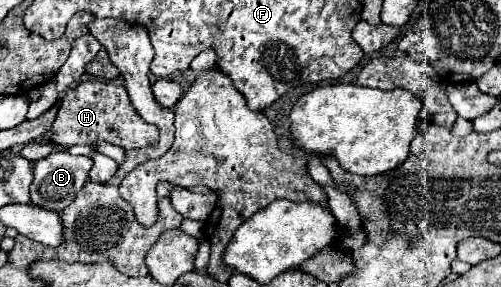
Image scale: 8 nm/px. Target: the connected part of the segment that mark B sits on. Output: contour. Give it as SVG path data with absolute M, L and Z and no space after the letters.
M52 152L44 160L38 160L34 164L34 182L30 186L32 204L46 208L46 210L56 210L56 212L64 210L86 184L90 168L92 168L92 158L72 156L72 154L64 154L64 152Z

